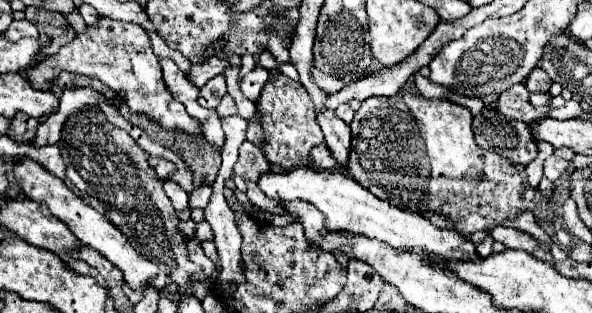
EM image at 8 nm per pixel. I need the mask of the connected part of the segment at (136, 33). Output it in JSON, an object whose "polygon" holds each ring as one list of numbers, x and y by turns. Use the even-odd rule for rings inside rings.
{"polygon":[[108,17,96,21,96,25,90,25,86,35,78,35,68,45,60,47,60,51,52,57,46,57,42,63,30,67,26,71,30,83,40,89,48,91,50,81,60,75,62,71,68,73,80,73,88,77,96,77,102,83,106,83,114,93,124,97,124,103,134,113,146,113,154,121,158,121,164,129,182,129,190,135,200,135,200,123,192,119,184,105,176,101,162,79,162,67,158,63,158,57,152,53,150,37,148,33,136,25,136,23,124,23,124,21,112,21]]}

